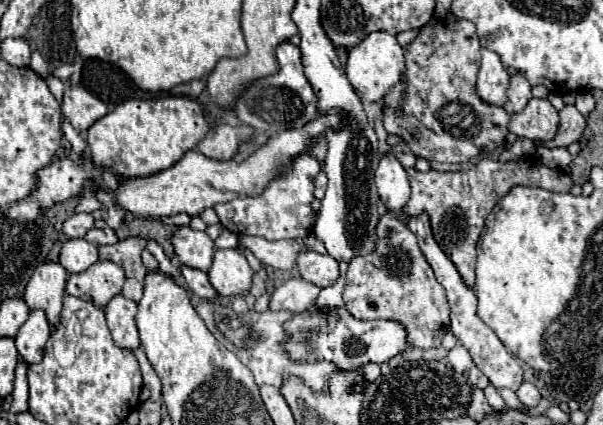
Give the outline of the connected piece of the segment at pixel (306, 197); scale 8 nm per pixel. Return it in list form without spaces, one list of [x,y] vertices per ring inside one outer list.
[[[307,152],[293,160],[289,170],[271,180],[261,196],[235,198],[229,204],[217,204],[215,212],[221,224],[235,234],[261,236],[265,240],[285,240],[285,238],[303,238],[313,232],[317,212],[311,208],[313,202],[313,178],[319,174],[321,164]]]

